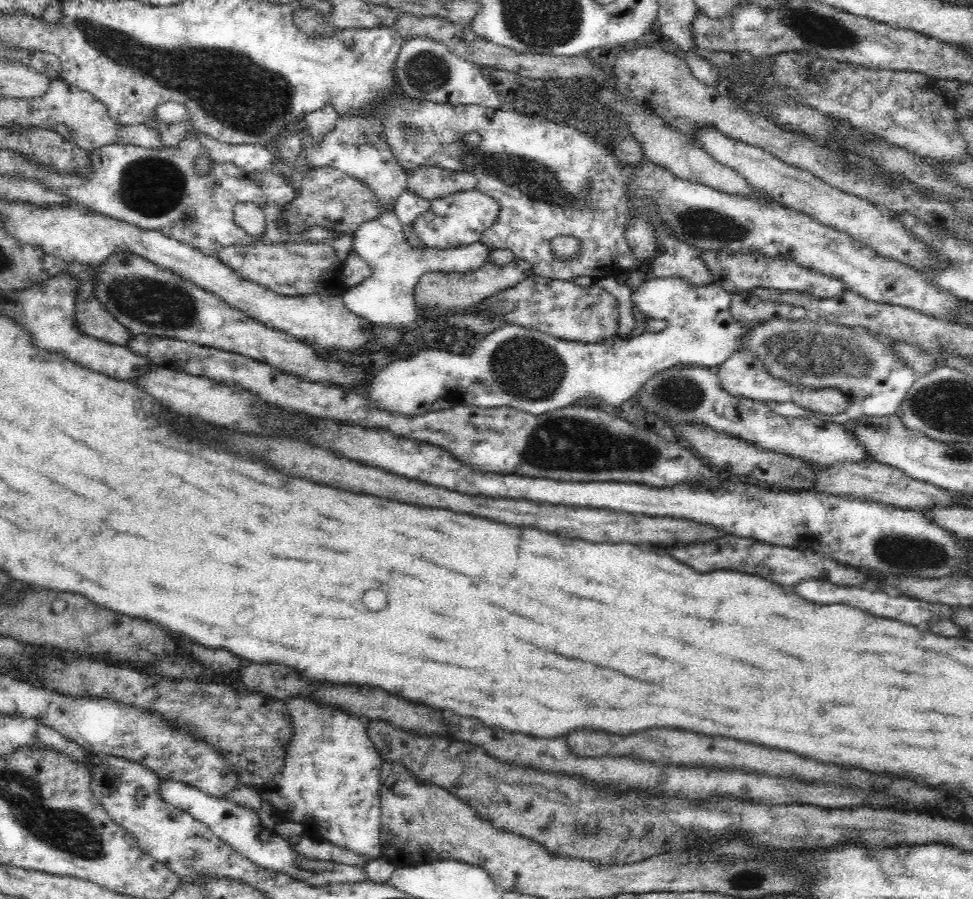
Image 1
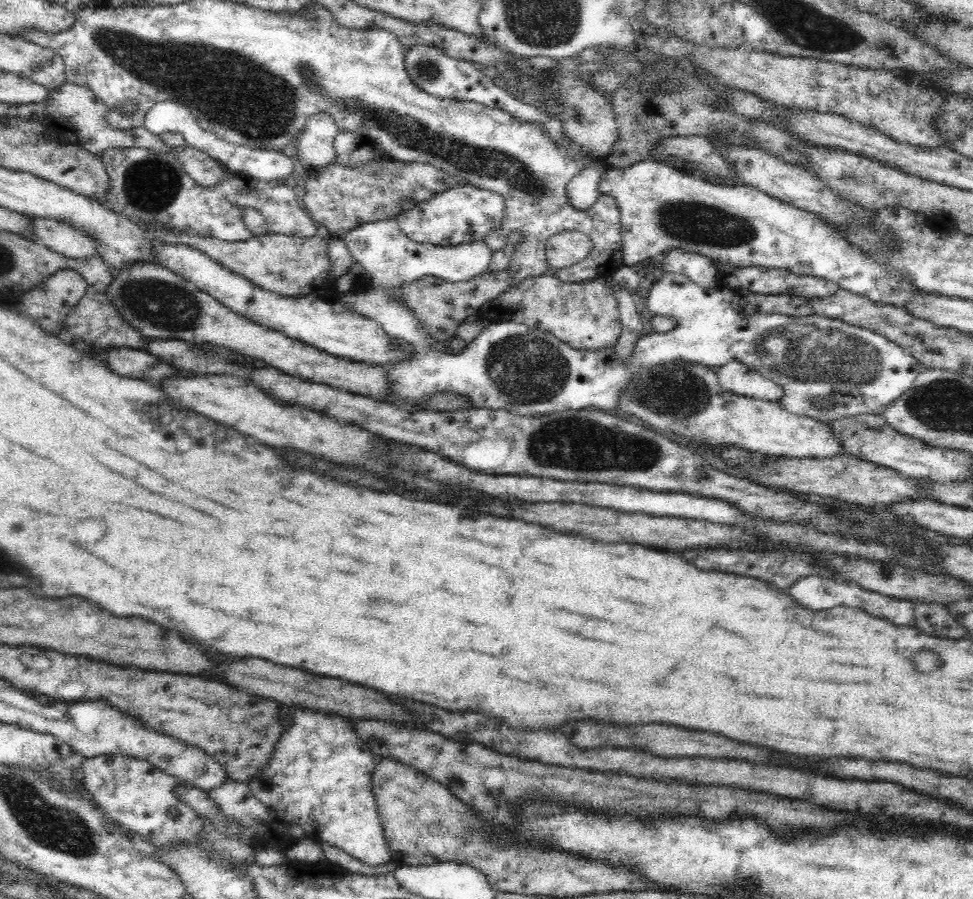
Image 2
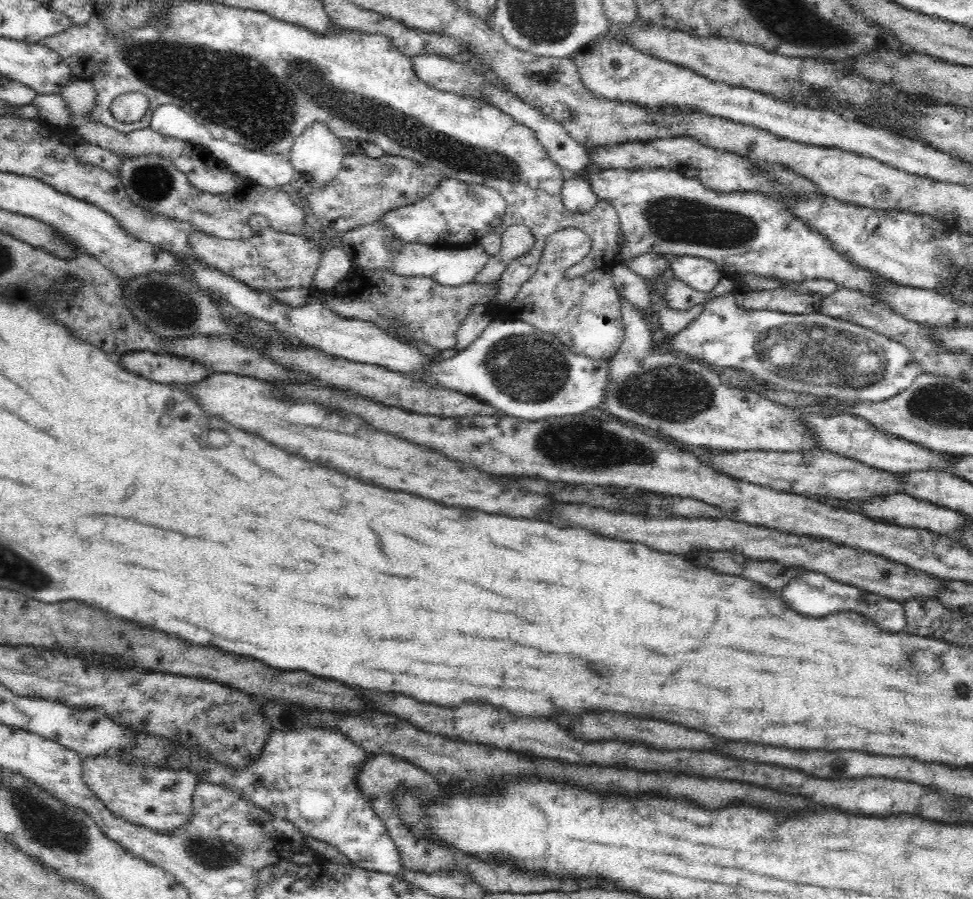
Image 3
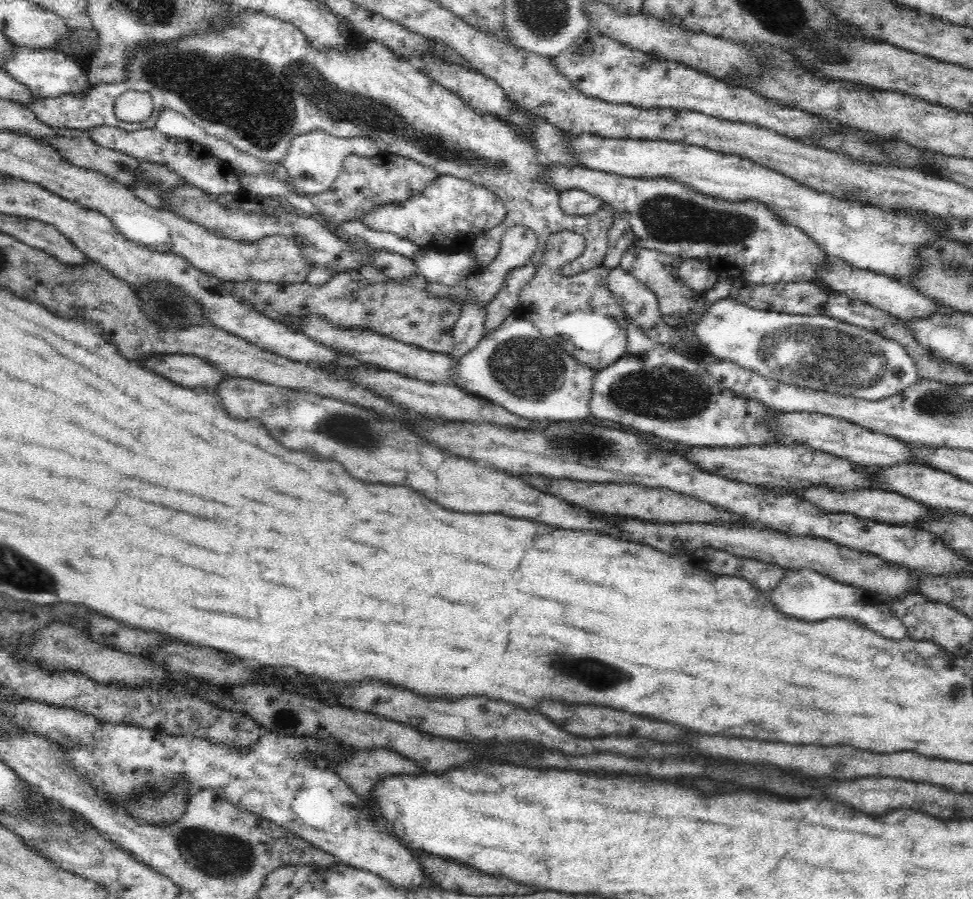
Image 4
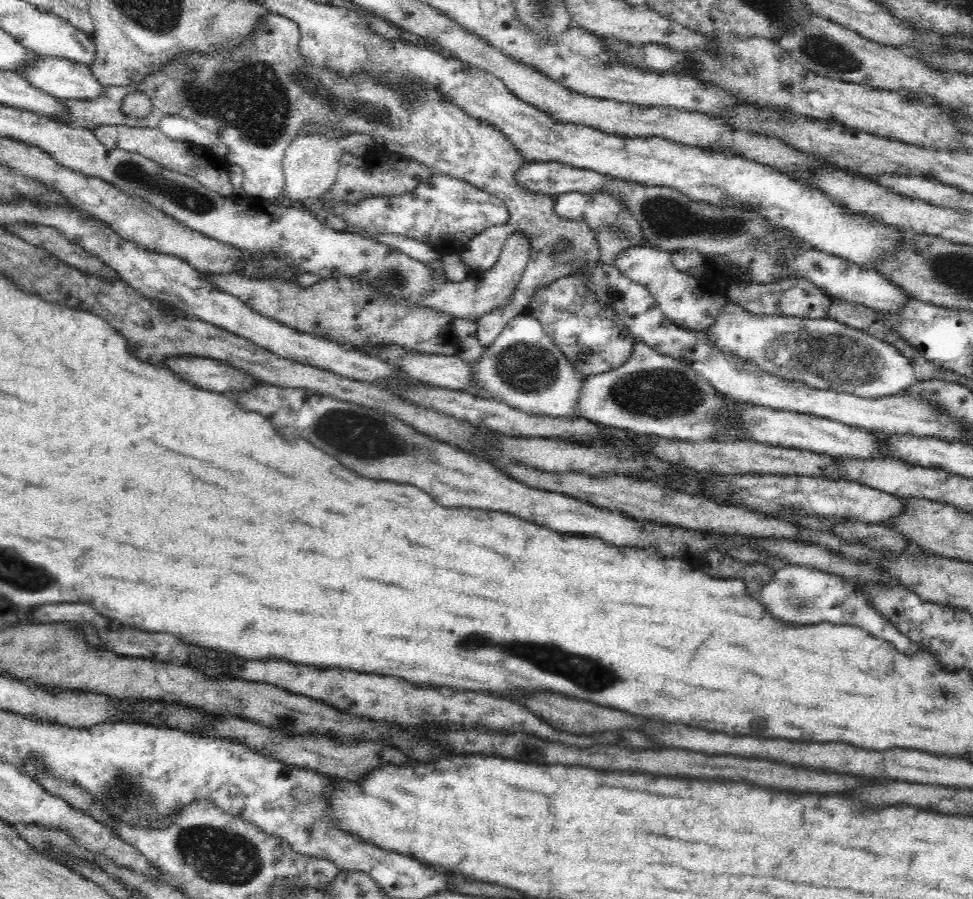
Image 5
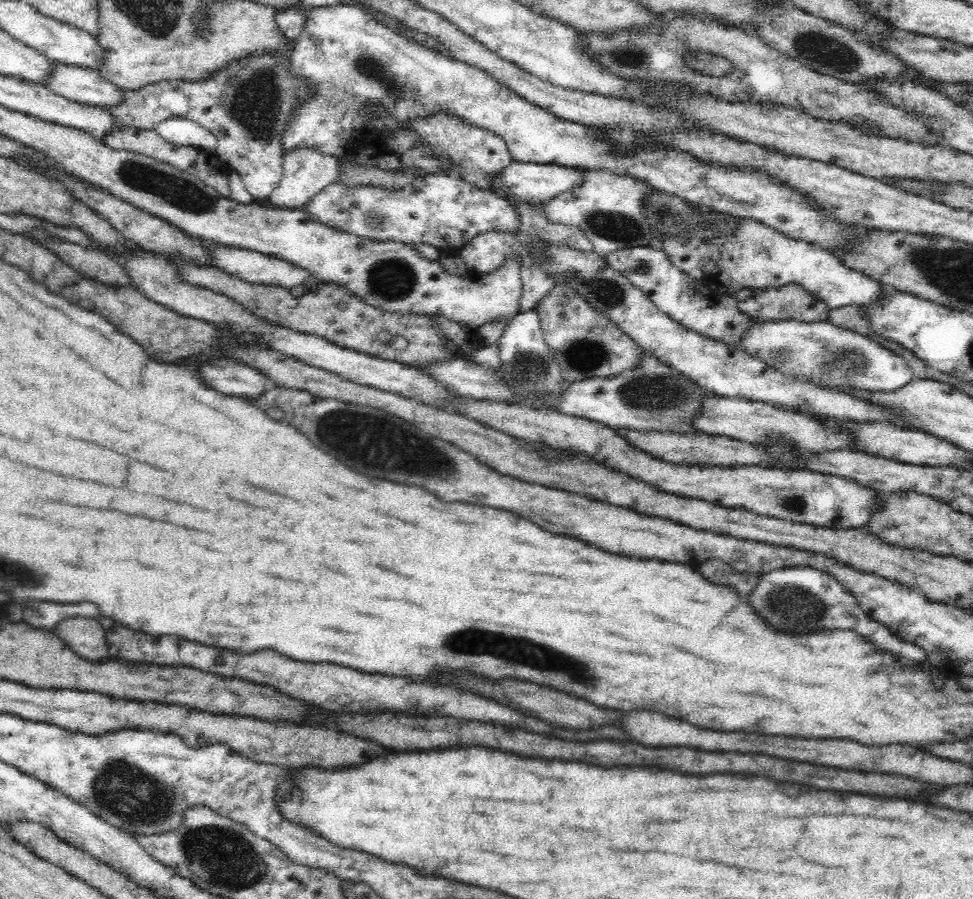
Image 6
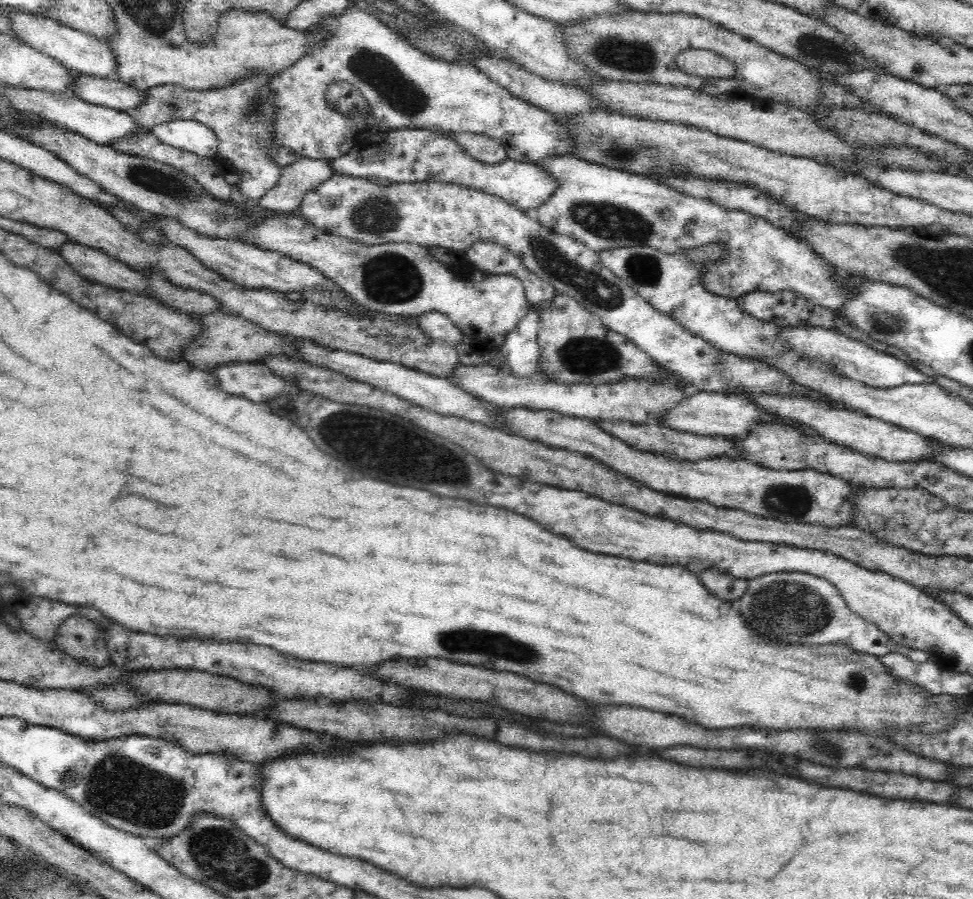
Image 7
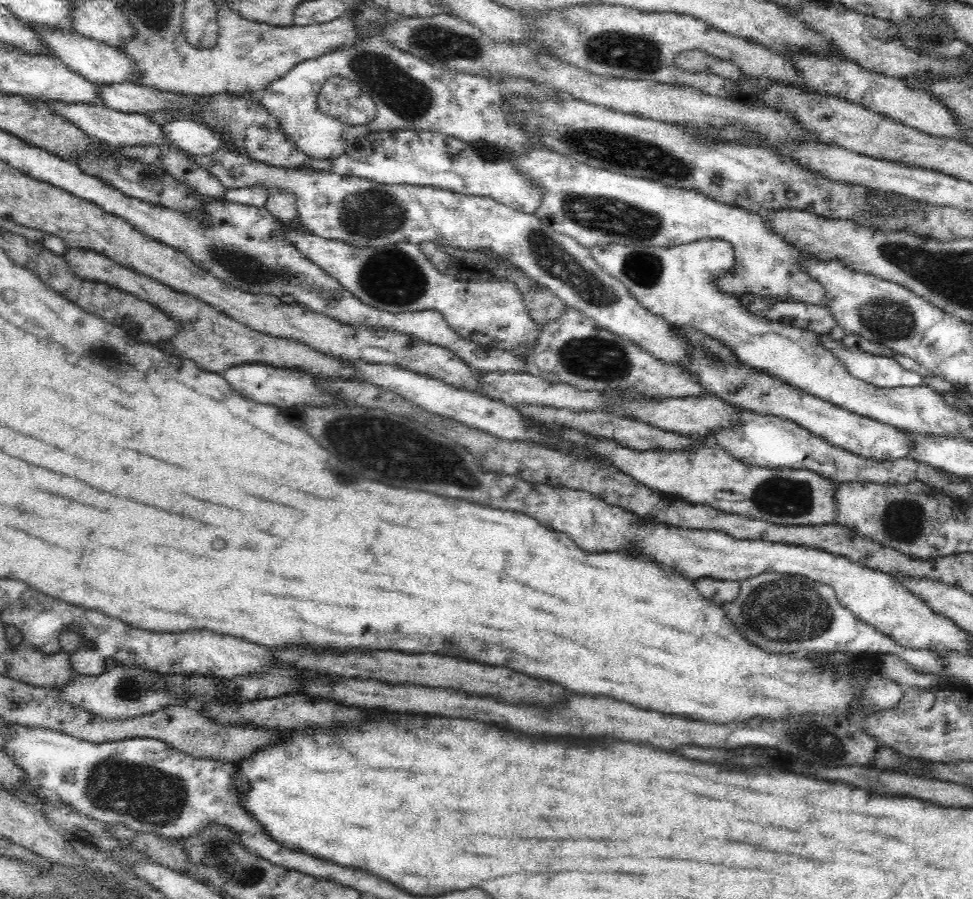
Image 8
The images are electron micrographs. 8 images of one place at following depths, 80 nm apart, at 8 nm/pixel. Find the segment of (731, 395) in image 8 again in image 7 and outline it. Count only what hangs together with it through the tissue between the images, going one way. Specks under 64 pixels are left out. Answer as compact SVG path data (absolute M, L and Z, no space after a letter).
M750 392L738 395L743 395L746 399L750 399L752 403L758 405L759 408L766 409L766 412L772 413L772 415L782 417L784 420L791 419L796 421L796 423L810 427L814 433L829 443L848 447L850 450L869 455L870 457L878 457L882 460L887 460L887 462L914 461L934 463L934 456L949 447L944 443L930 440L917 433L896 427L896 424L865 417L854 411L834 410L830 405L809 400L808 397L802 395L782 396L766 395L766 393L752 395Z

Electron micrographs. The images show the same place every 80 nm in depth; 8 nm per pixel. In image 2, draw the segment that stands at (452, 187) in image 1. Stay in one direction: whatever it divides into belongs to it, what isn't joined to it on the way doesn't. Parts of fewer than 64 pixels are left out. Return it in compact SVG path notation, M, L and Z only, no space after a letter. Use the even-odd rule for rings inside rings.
M391 159L390 162L380 162L380 164L368 166L368 168L346 167L334 163L324 166L322 170L310 171L305 180L303 201L300 203L305 210L305 214L320 224L325 234L334 236L354 230L360 224L386 220L386 218L396 218L401 213L400 200L402 198L411 198L417 204L438 193L443 193L453 185L468 184L467 179L451 175L449 172L428 163L402 163ZM376 169L380 169L380 176L374 174Z

